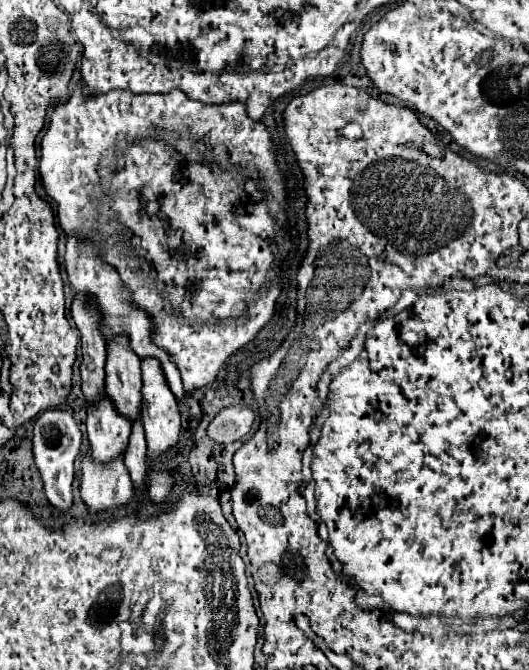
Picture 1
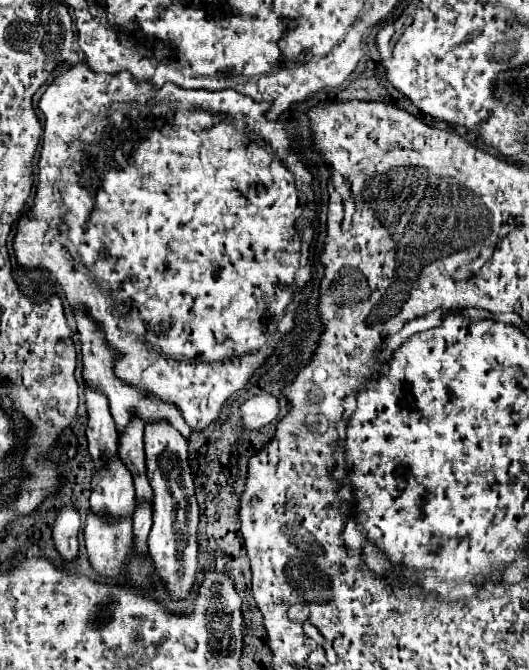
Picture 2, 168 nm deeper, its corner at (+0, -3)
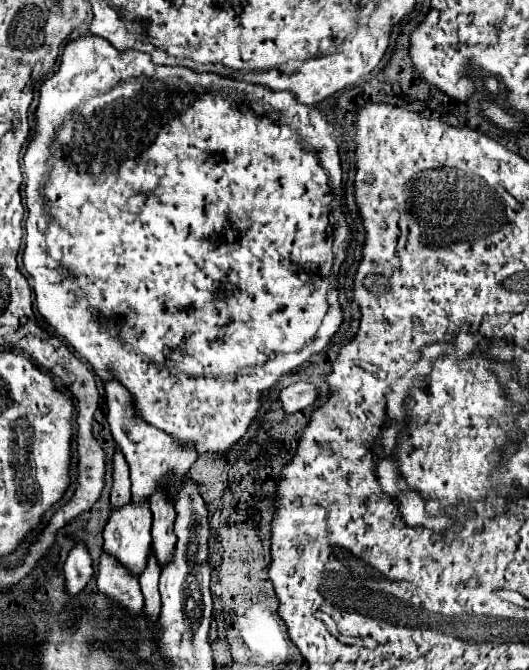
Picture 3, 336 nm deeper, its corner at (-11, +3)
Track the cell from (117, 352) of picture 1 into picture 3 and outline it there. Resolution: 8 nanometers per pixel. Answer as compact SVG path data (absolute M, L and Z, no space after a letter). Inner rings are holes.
M155 492L155 496L151 496L149 508L153 512L153 554L157 558L157 564L163 568L173 560L173 550L177 542L173 534L175 510L173 504L167 504L163 500L161 492Z

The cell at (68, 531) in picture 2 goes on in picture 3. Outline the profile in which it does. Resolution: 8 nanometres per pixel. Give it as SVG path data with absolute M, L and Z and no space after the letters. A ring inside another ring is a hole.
M77 544L71 550L63 572L65 572L65 592L69 596L77 596L93 576L91 558L89 558L89 554L87 554L83 544Z

